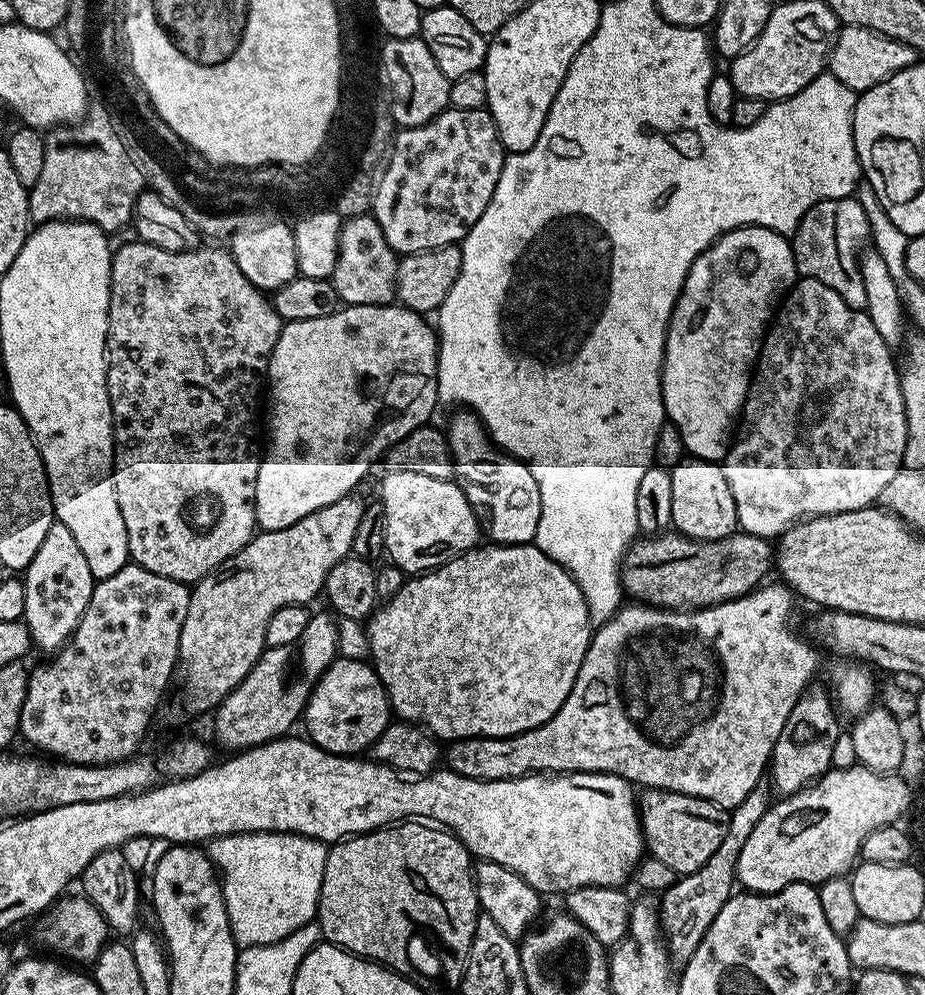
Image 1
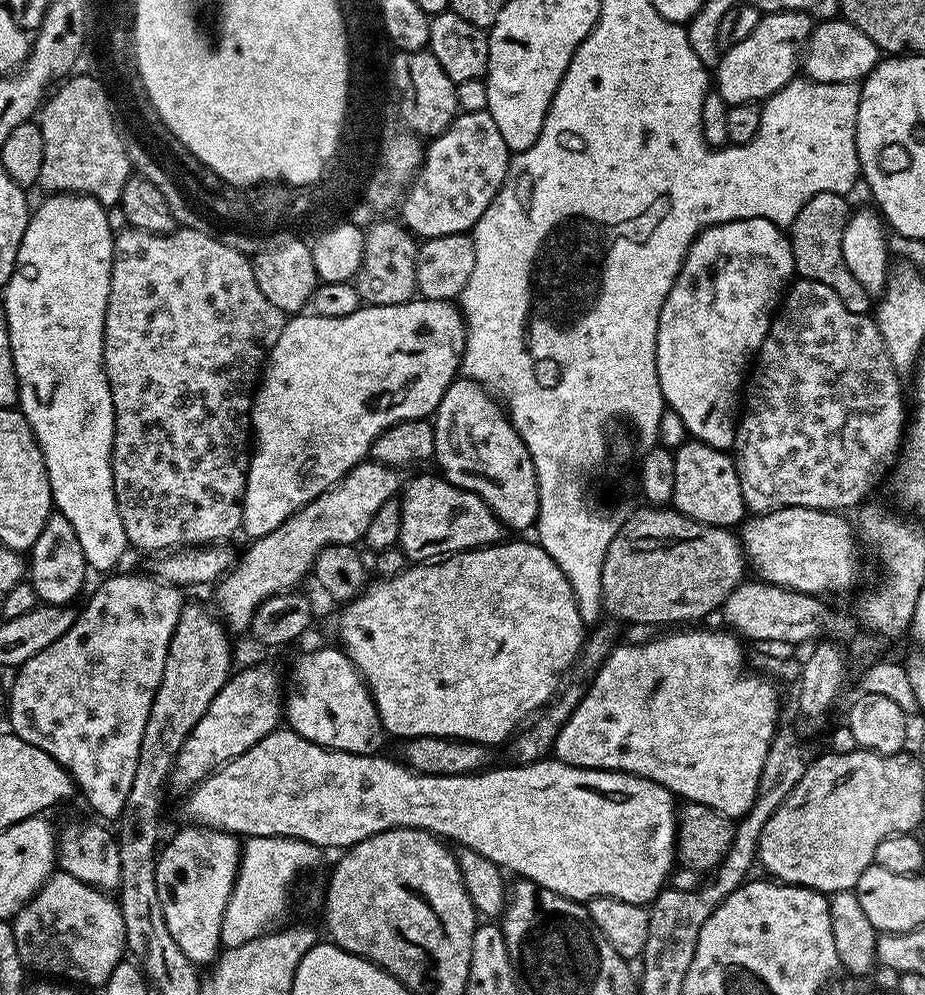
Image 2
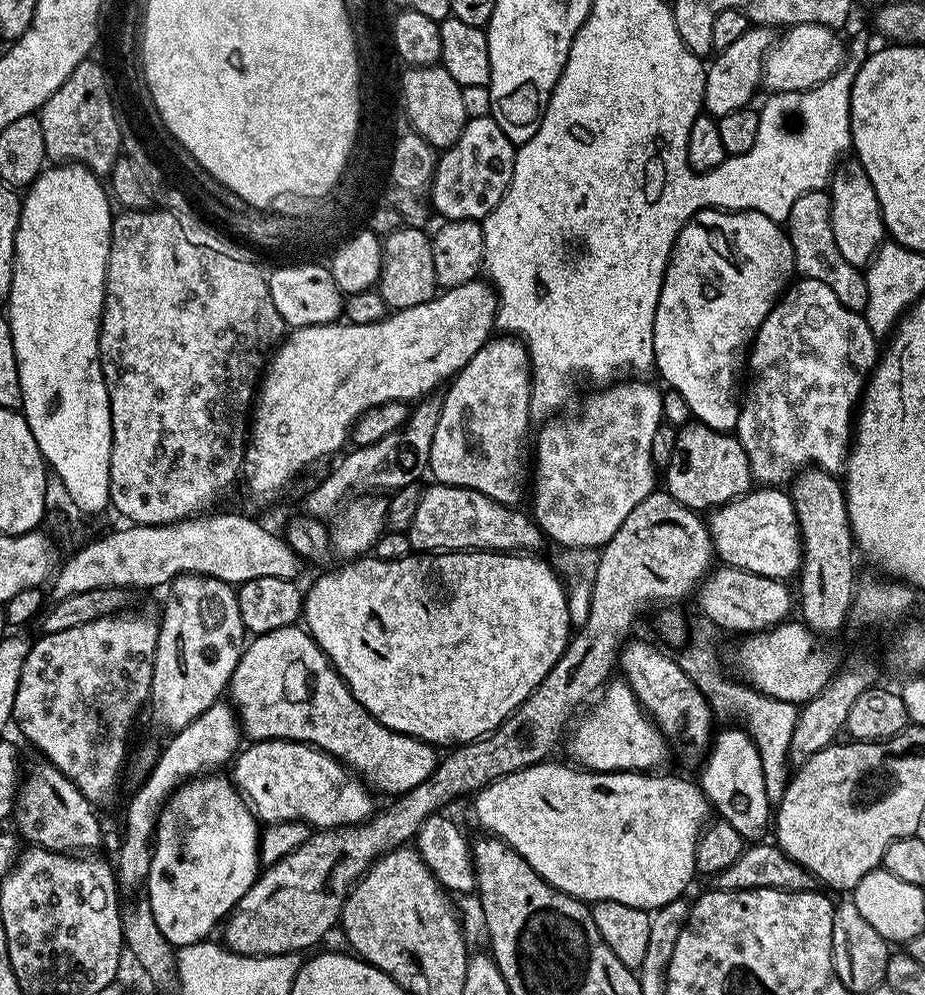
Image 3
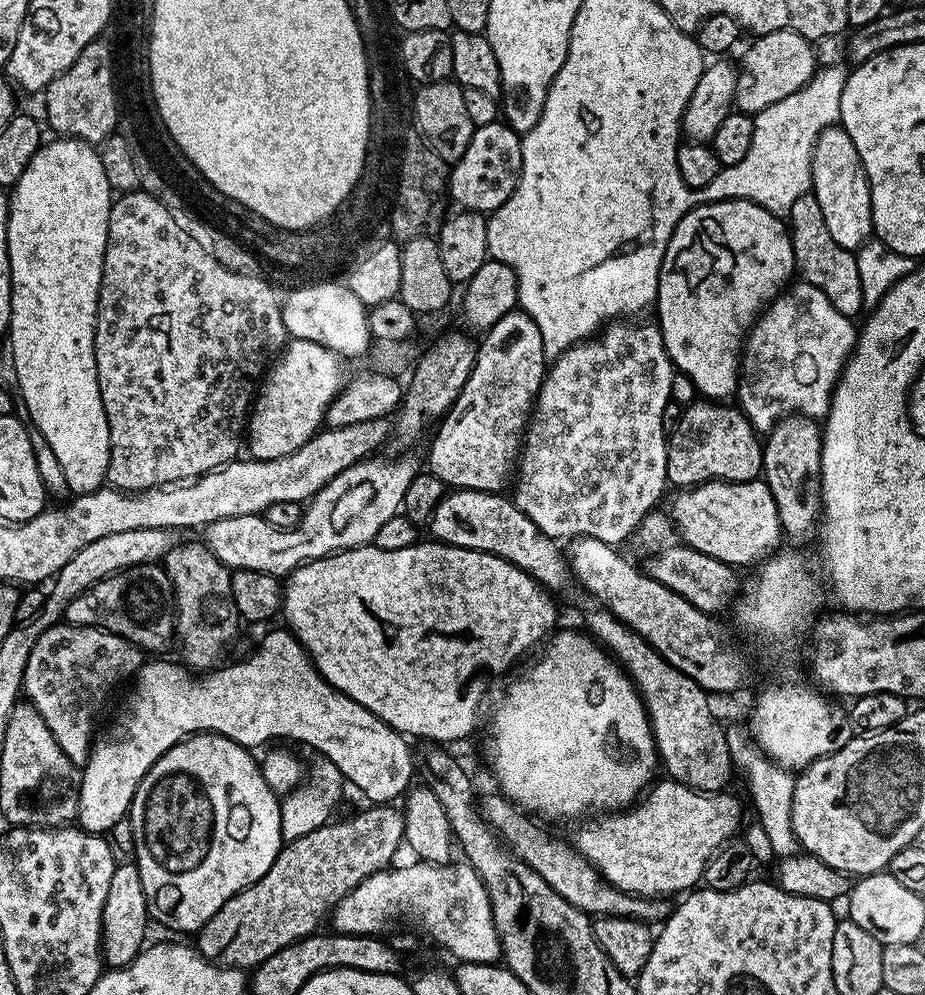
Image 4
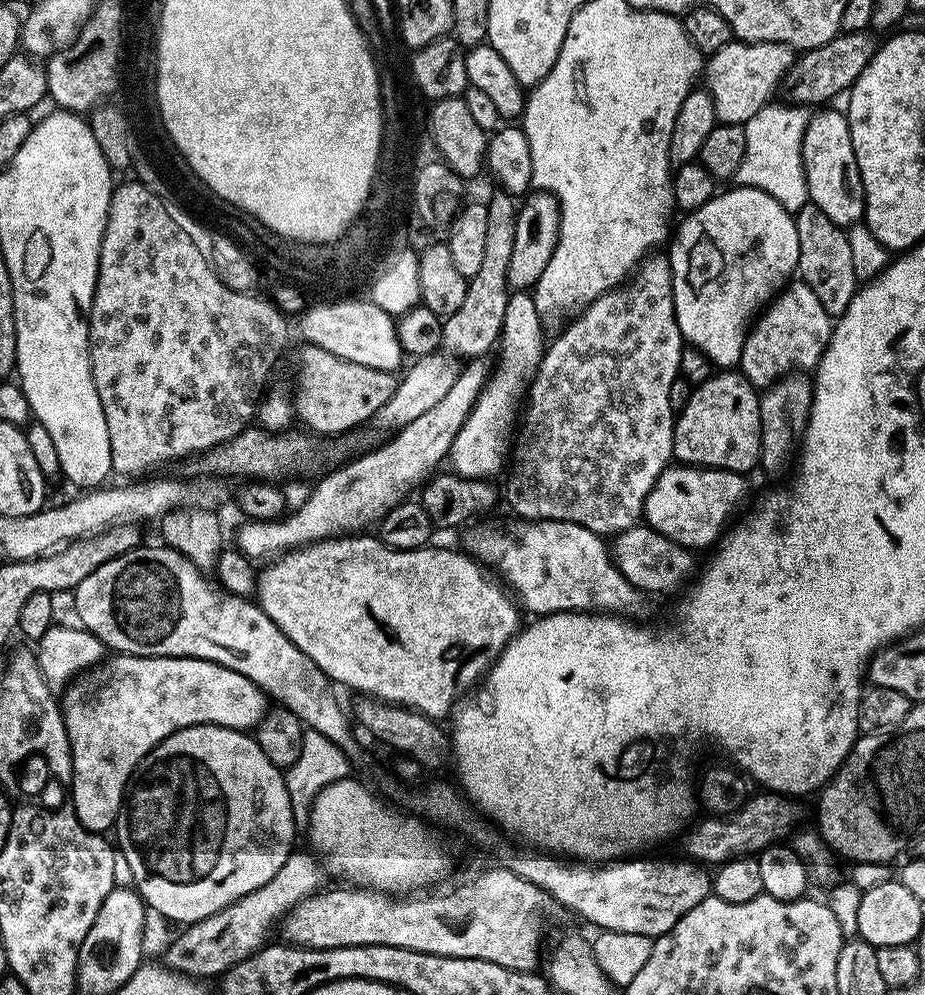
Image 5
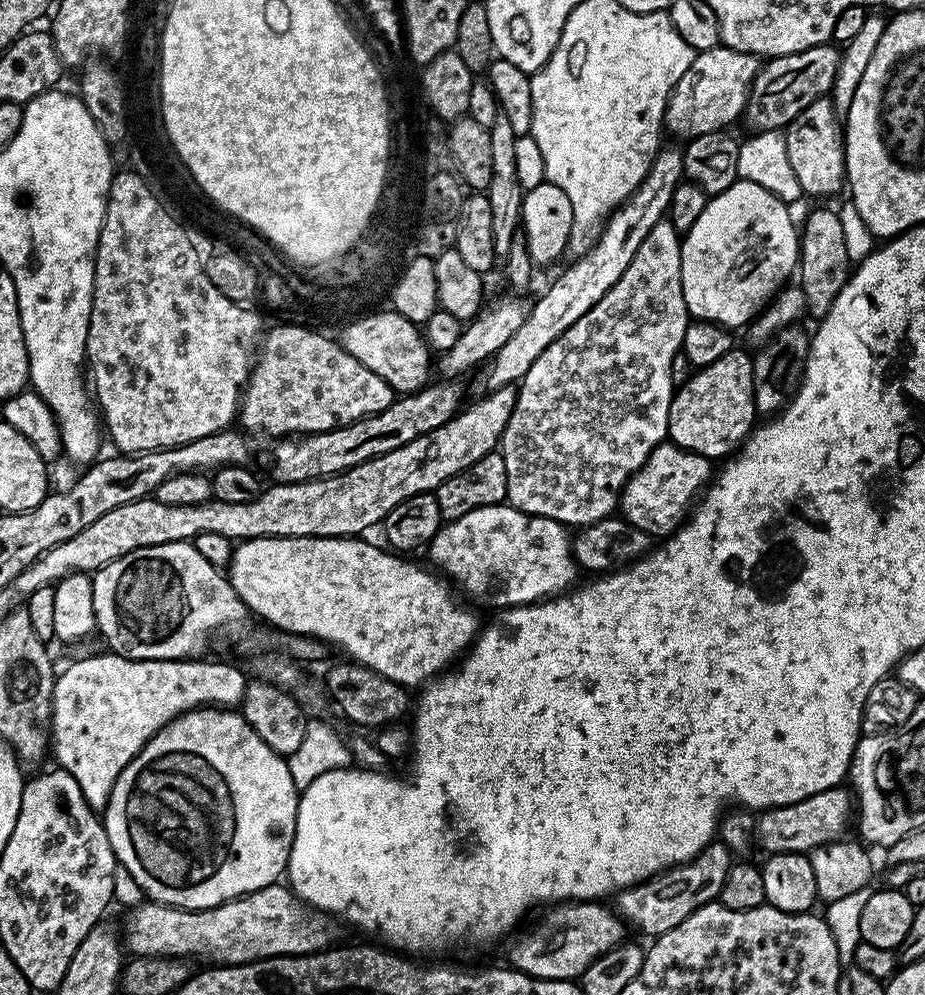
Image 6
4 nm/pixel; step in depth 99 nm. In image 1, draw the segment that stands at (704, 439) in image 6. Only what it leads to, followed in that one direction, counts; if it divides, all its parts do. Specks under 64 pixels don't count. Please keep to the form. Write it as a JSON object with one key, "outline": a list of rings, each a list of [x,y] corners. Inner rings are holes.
{"outline":[[[685,458],[671,468],[670,514],[672,528],[691,540],[721,540],[737,531],[736,507],[719,463]]]}

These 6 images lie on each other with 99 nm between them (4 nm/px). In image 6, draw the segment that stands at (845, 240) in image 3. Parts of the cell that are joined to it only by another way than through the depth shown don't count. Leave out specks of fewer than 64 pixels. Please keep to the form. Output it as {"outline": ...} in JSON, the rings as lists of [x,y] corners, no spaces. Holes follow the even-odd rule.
{"outline":[[[831,99],[810,102],[810,106],[783,129],[782,135],[786,142],[786,158],[790,158],[794,178],[798,178],[798,186],[805,197],[832,196],[845,187],[842,120]]]}

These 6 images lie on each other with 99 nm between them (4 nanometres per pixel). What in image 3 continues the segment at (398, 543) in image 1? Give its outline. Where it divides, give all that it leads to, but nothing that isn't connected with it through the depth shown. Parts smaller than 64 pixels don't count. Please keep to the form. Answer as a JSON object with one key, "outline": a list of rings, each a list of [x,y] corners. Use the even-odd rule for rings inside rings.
{"outline":[[[433,483],[420,493],[418,510],[414,510],[407,536],[417,553],[449,550],[487,550],[509,554],[532,554],[546,544],[546,537],[527,511],[499,504],[469,488],[452,488]]]}

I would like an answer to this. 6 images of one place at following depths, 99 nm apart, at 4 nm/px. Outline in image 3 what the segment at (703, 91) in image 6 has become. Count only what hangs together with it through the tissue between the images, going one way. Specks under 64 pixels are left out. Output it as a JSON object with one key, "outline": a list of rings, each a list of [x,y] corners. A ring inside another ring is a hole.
{"outline":[[[794,24],[787,29],[784,37],[777,39],[768,52],[764,55],[764,65],[760,75],[761,85],[769,93],[777,92],[805,92],[807,88],[816,88],[822,82],[831,78],[837,70],[845,63],[844,44],[839,40],[837,33],[833,29],[821,24]]]}

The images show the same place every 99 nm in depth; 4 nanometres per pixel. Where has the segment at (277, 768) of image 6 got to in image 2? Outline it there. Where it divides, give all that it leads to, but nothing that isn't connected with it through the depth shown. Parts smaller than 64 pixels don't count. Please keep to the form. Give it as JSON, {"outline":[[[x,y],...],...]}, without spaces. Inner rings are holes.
{"outline":[[[203,826],[188,827],[192,828],[182,829],[165,848],[163,845],[159,853],[156,862],[158,898],[162,898],[162,914],[166,914],[166,926],[170,926],[174,942],[182,946],[182,954],[186,954],[186,958],[190,958],[193,964],[206,966],[215,961],[221,947],[222,914],[236,885],[236,871],[240,868],[242,844],[230,832],[218,832],[215,828]]]}

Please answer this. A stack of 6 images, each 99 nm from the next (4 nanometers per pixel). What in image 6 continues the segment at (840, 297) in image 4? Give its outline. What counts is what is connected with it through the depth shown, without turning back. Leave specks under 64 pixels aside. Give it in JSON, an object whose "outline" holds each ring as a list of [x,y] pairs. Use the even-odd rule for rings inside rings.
{"outline":[[[816,208],[808,217],[802,220],[802,235],[800,236],[800,259],[798,261],[798,280],[799,288],[804,291],[804,303],[807,315],[813,316],[813,321],[820,319],[830,310],[834,298],[842,290],[842,286],[847,282],[850,275],[850,261],[846,254],[846,242],[842,239],[842,222],[840,221],[839,211],[828,208]]]}

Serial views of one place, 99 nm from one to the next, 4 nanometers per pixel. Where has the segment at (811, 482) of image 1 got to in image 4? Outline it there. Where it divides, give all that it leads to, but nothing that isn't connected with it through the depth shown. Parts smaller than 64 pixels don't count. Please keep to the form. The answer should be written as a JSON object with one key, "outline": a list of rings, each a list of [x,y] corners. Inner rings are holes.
{"outline":[[[792,282],[756,317],[742,349],[742,371],[738,381],[738,407],[756,428],[757,433],[767,434],[785,416],[824,418],[832,405],[832,391],[840,381],[844,366],[856,346],[858,328],[853,317],[834,310],[830,298],[818,286]]]}

